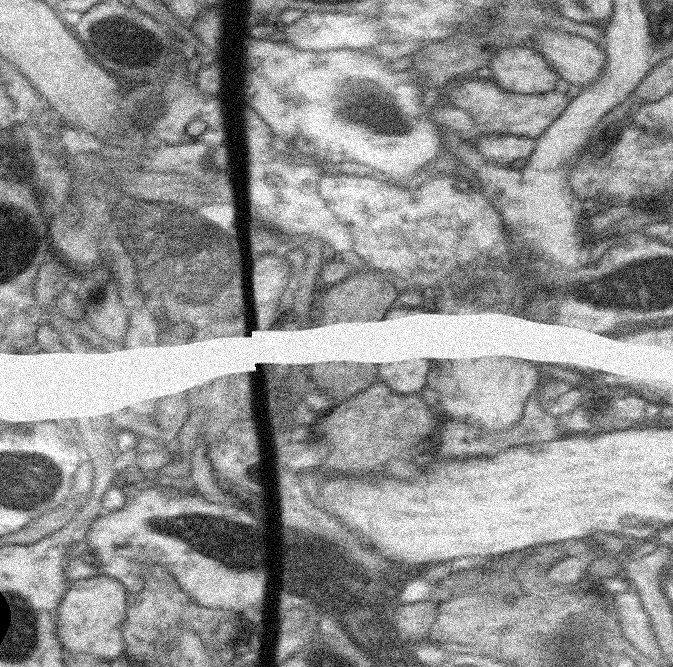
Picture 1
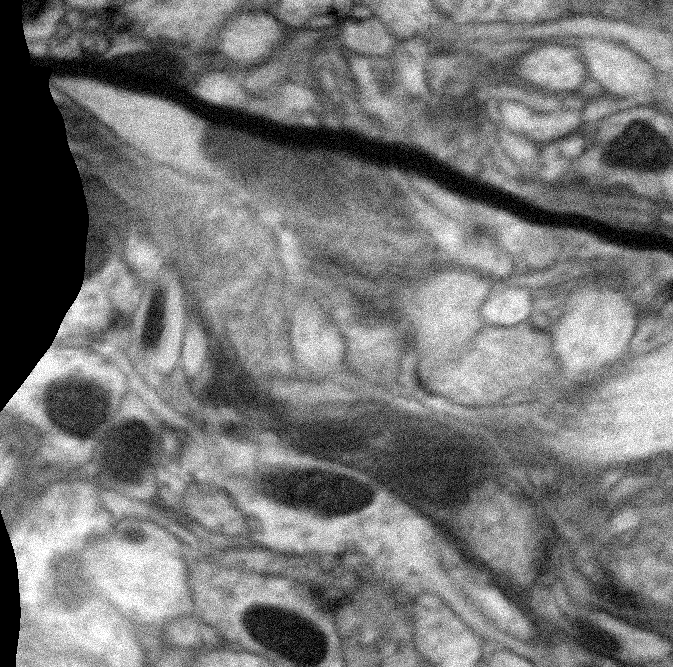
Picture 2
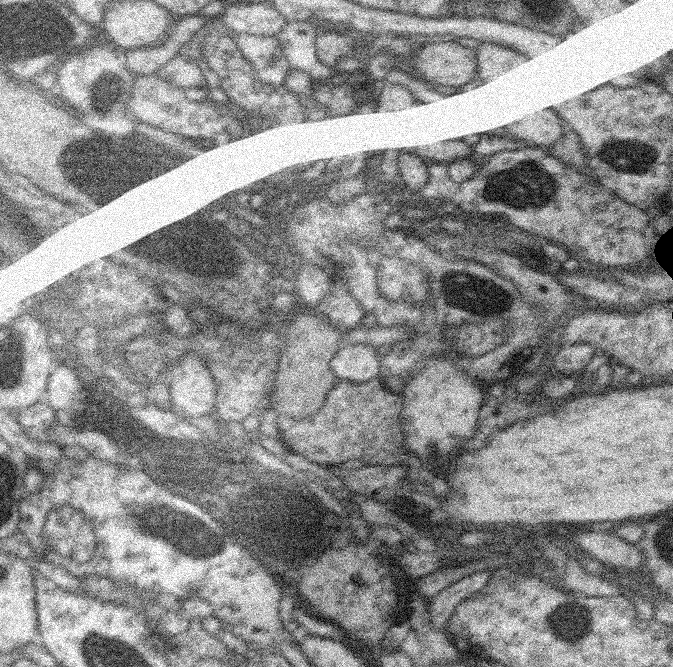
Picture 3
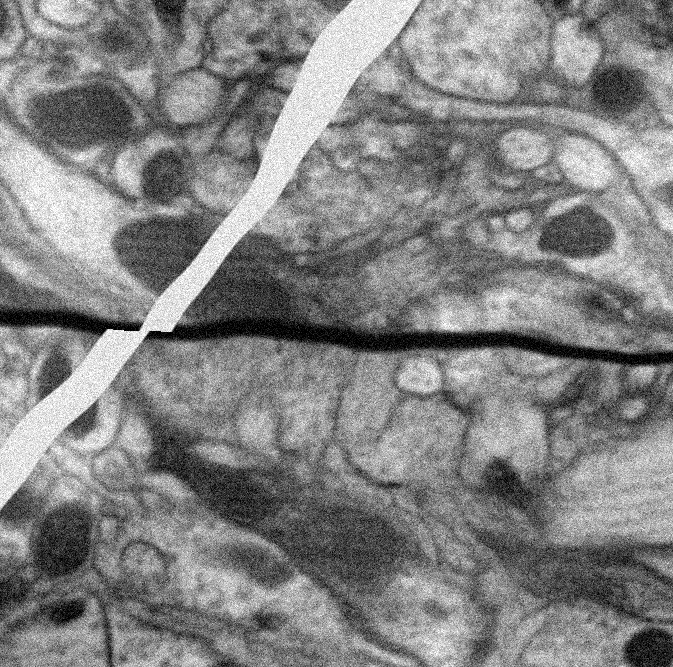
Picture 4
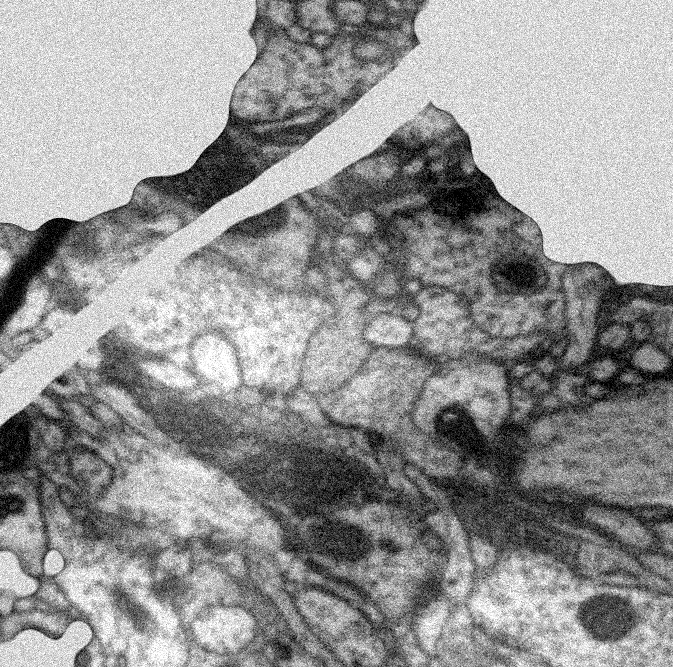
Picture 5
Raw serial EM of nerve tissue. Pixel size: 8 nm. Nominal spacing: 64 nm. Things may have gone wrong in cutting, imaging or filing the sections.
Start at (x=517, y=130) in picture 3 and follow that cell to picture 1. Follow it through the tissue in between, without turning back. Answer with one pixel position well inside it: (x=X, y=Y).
(x=575, y=60)

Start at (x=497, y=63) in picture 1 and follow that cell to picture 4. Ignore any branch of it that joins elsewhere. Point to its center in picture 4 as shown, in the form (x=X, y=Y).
(x=526, y=148)

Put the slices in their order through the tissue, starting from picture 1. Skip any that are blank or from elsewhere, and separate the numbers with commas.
1, 2, 3, 4, 5

